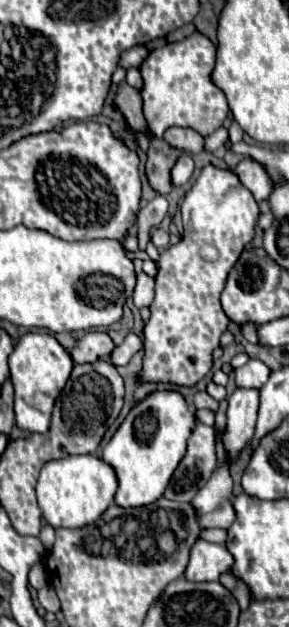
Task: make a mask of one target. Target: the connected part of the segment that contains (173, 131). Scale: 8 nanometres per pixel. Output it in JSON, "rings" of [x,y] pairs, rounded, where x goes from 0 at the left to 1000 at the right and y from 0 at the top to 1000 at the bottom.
{"rings":[[[592,203],[592,206],[571,209],[564,222],[571,222],[592,234],[606,234],[606,238],[619,238],[619,241],[633,241],[633,244],[654,244],[654,247],[689,244],[696,234],[702,234],[702,219],[696,219],[682,209],[668,209],[668,206]]]}

